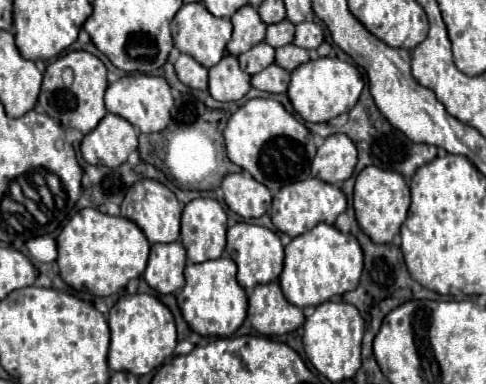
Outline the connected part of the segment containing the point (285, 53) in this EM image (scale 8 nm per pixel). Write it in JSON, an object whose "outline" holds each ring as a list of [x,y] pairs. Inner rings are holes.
{"outline":[[[293,43],[279,47],[277,55],[275,55],[275,63],[279,67],[283,67],[285,71],[293,71],[293,69],[297,69],[299,65],[303,65],[307,61],[309,61],[309,51],[303,49],[303,47],[297,47]]]}

